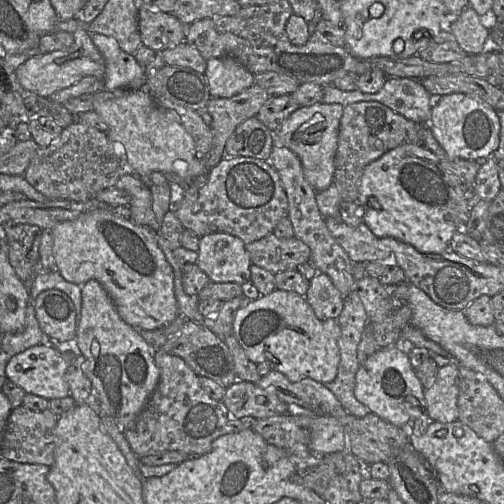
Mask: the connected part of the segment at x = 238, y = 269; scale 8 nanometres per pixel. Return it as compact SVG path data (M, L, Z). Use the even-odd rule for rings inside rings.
M214 232L200 237L197 265L217 283L250 281L252 265L245 243L228 233Z

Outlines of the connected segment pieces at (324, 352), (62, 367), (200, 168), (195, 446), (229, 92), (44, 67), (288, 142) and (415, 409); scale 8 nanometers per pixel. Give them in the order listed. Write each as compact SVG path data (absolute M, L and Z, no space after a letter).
M282 290L247 301L237 311L232 329L232 335L250 361L268 363L290 382L311 379L322 384L332 382L337 376L340 334L336 319L319 319L304 296Z
M38 344L14 355L6 366L7 380L21 387L26 393L48 400L69 396L65 373L70 364L70 354L63 354L50 344Z
M145 89L100 91L93 94L92 102L93 110L108 126L108 138L124 149L134 175L145 176L159 171L192 181L207 174L205 158L197 157L194 140L177 113L159 107Z
M155 349L154 361L159 371L157 385L133 425L124 431L138 456L171 450L191 456L203 455L220 436L251 427L250 420L236 419L222 402L212 400L201 388L199 377L183 359Z
M232 57L207 60L205 76L212 97L230 98L254 84L255 74Z
M88 26L81 27L73 33L73 44L63 50L47 52L30 57L16 70L15 74L20 85L44 98L65 89L87 76L104 76L105 60L93 43Z
M322 102L308 107L299 107L273 131L273 145L286 147L298 156L305 178L316 192L327 189L333 180L338 131L343 109L344 106L341 104Z
M395 347L380 349L369 356L358 368L355 375L354 395L356 399L367 407L370 413L379 418L401 428L405 424L413 426L415 435L426 432L427 427L434 421L429 418L427 405L424 398L424 388L415 374L415 370L410 364L408 355L399 351Z

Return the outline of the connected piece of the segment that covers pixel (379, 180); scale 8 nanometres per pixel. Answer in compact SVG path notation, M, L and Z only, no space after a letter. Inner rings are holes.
M402 144L386 153L381 157L368 164L361 176L359 195L357 199L357 205L363 207L364 212L362 216L362 223L377 237L390 237L406 244L413 246L417 251L425 254L441 254L449 251L450 241L455 232L457 232L456 226L451 220L451 212L455 205L463 197L463 184L457 178L453 178L440 169L439 159L435 154L429 151L422 145L414 144Z

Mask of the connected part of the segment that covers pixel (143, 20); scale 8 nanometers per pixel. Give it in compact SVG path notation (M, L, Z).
M139 6L138 29L142 44L158 52L186 40L187 27L173 14Z

